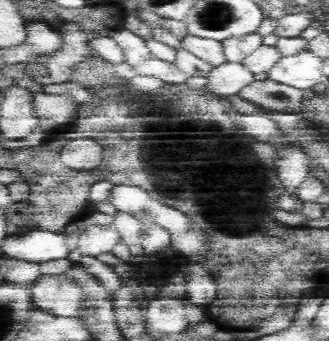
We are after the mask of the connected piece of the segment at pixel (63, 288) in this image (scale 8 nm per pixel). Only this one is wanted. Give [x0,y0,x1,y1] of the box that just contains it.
[32,277,82,317]

